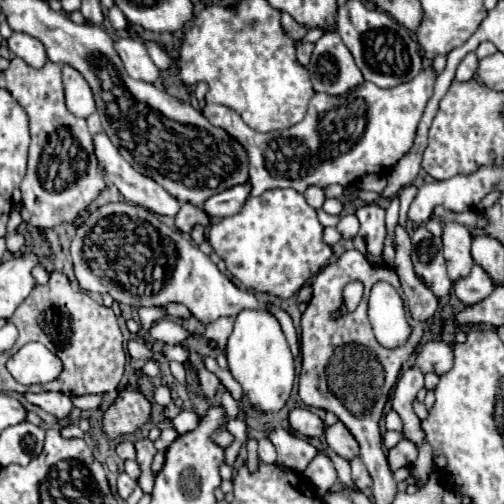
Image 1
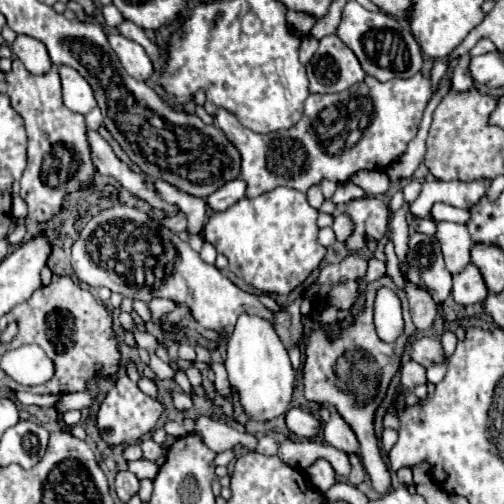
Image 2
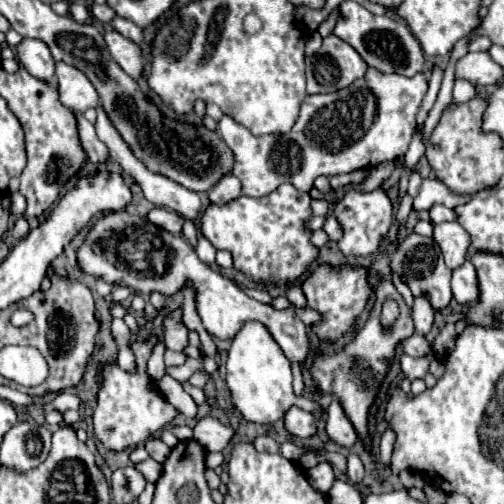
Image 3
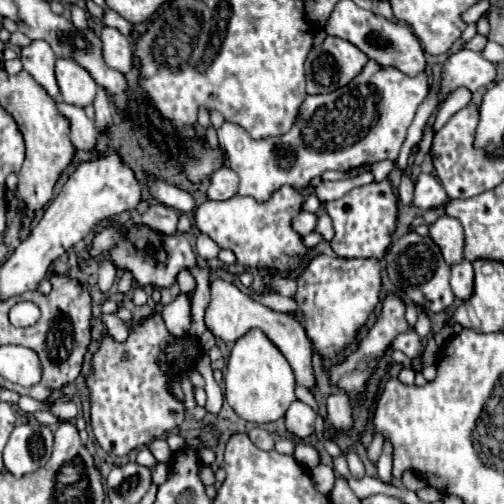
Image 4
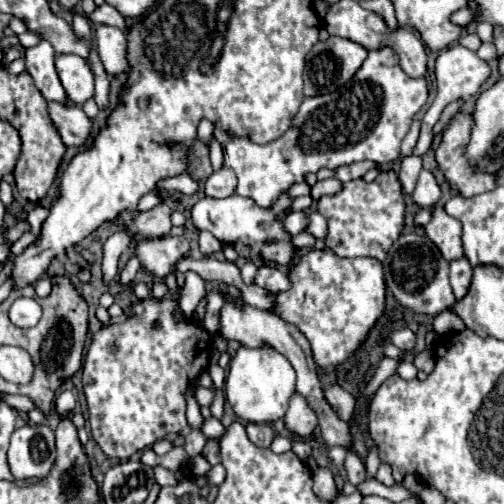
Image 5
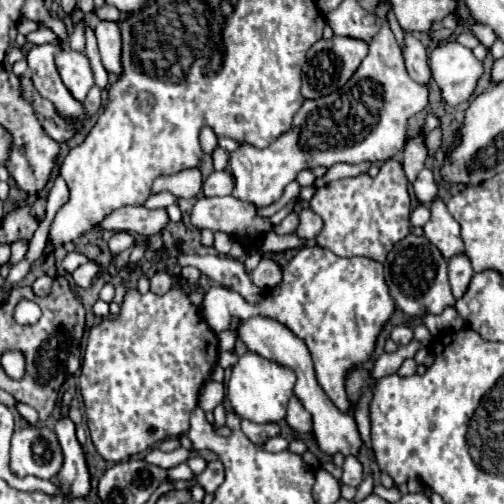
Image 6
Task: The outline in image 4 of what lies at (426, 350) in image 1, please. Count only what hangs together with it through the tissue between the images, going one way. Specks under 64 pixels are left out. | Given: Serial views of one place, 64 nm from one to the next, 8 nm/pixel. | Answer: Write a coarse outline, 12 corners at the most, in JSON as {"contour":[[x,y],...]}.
{"contour":[[406,332],[392,342],[394,350],[402,350],[414,358],[422,352],[418,334]]}

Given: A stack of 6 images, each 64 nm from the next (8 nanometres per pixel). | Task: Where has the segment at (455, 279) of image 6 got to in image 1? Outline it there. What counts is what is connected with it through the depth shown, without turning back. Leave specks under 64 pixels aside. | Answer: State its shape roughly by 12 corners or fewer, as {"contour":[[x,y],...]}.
{"contour":[[480,266],[454,284],[468,306],[478,304],[496,288]]}

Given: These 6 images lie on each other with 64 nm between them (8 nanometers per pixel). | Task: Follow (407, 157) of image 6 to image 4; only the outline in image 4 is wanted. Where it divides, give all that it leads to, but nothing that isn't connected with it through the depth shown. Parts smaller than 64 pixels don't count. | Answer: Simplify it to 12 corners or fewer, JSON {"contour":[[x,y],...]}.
{"contour":[[402,174],[400,204],[408,208],[412,204],[412,184],[410,176]]}

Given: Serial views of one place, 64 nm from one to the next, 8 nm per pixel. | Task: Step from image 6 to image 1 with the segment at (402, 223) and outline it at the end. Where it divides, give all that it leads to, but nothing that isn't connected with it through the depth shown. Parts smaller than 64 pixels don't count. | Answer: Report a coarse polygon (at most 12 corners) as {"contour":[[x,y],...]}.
{"contour":[[362,204],[358,236],[372,256],[382,256],[386,240],[384,208]]}

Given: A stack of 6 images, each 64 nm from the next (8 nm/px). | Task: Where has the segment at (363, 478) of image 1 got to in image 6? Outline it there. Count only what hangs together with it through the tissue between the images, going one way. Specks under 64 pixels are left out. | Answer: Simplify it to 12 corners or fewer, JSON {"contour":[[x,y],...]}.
{"contour":[[346,456],[342,484],[358,486],[364,478],[356,456]]}

